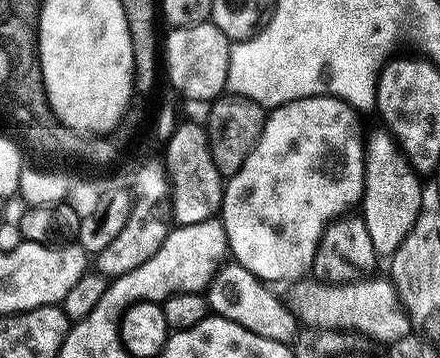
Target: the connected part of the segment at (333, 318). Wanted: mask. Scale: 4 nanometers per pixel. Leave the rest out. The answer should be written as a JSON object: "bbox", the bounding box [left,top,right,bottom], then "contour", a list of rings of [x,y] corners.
{"bbox":[287,278,411,342],"contour":[[[302,278],[288,285],[287,303],[298,321],[312,330],[360,332],[378,342],[392,342],[410,335],[411,317],[392,279],[373,279],[355,280],[351,284],[322,284],[320,280]]]}

